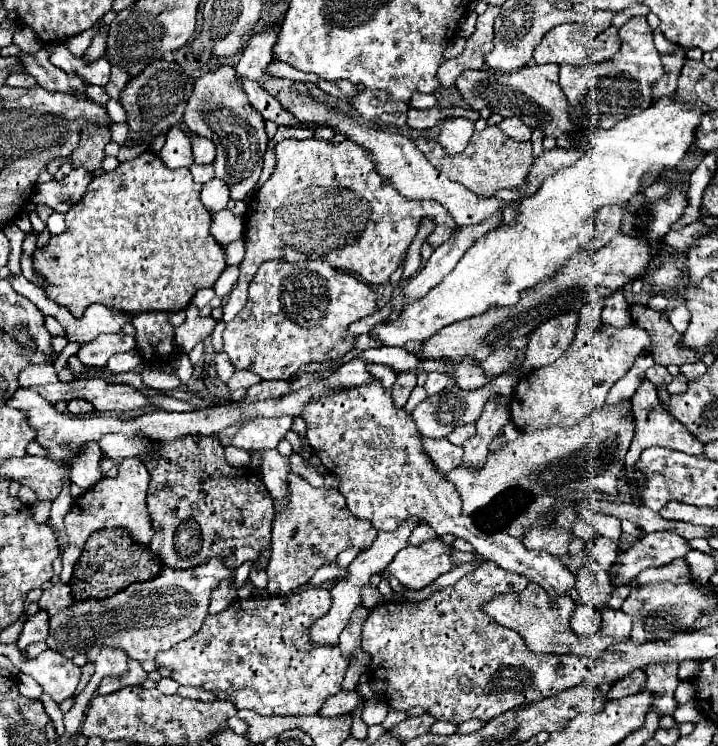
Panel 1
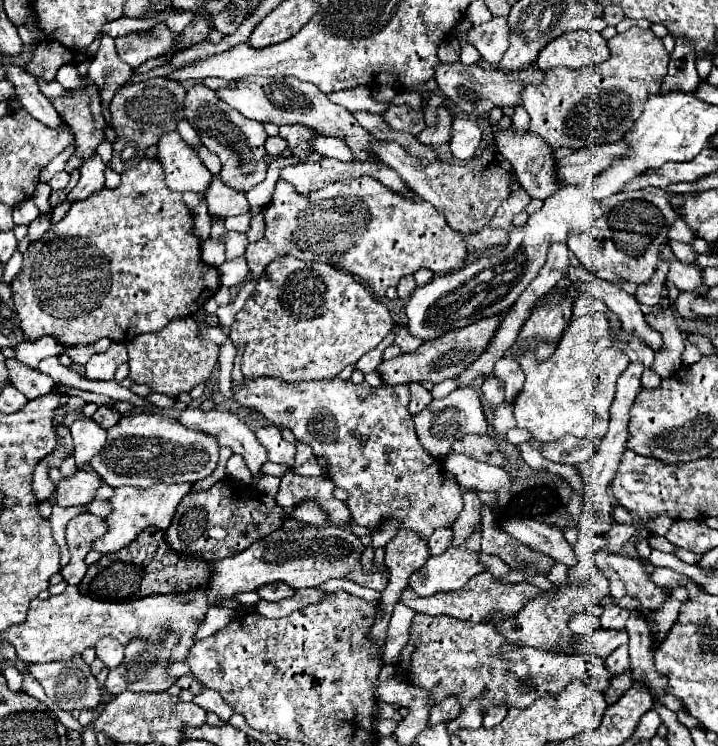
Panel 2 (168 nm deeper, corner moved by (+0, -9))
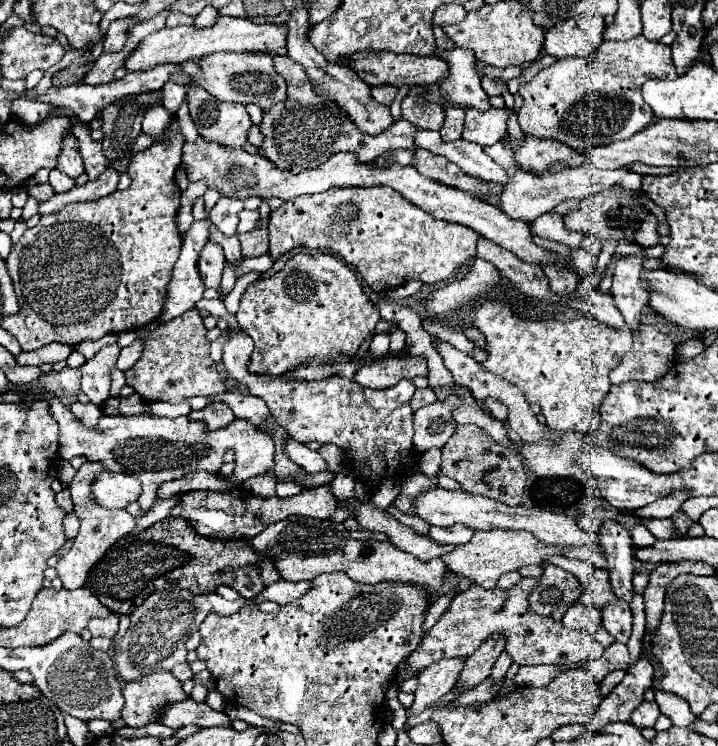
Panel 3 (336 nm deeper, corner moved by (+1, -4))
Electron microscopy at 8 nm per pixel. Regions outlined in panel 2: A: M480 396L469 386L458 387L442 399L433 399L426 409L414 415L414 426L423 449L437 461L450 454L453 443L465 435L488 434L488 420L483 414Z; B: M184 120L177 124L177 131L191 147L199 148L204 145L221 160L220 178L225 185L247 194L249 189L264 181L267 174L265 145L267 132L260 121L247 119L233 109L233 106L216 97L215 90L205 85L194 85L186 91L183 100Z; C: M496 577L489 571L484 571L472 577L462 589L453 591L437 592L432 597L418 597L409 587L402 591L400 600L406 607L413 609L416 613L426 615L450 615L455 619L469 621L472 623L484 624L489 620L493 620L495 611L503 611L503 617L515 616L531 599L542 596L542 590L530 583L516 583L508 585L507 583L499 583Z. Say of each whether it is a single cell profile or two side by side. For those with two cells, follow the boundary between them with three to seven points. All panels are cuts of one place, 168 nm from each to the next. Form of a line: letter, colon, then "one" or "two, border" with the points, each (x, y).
A: one
B: two, border (184, 120), (191, 126), (202, 144)
C: one

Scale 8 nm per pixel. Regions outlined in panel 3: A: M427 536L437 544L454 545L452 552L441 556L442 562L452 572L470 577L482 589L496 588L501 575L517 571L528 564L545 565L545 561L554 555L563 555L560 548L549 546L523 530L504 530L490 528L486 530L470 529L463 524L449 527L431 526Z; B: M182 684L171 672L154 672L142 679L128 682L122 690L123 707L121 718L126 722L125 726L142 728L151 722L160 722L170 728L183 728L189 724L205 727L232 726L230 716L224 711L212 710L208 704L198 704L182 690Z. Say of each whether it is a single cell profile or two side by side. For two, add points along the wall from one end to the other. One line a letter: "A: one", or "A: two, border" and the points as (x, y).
A: two, border (473, 529), (470, 539), (455, 548)
B: two, border (189, 698), (171, 703), (160, 714), (159, 721)

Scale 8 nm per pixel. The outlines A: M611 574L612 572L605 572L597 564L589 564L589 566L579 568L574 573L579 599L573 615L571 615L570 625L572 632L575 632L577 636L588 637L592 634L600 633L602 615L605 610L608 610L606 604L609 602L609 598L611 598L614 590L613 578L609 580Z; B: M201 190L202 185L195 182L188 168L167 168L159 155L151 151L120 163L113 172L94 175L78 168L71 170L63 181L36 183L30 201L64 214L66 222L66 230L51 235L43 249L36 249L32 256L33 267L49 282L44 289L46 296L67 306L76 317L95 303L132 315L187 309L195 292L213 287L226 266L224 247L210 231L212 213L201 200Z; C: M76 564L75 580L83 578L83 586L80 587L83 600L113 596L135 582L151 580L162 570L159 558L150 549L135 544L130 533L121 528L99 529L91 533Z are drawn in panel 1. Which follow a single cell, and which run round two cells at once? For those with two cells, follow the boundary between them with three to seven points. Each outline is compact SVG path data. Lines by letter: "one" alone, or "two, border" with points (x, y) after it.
A: two, border (577, 602), (590, 605), (601, 615)
B: two, border (94, 175), (82, 196), (65, 214)
C: one

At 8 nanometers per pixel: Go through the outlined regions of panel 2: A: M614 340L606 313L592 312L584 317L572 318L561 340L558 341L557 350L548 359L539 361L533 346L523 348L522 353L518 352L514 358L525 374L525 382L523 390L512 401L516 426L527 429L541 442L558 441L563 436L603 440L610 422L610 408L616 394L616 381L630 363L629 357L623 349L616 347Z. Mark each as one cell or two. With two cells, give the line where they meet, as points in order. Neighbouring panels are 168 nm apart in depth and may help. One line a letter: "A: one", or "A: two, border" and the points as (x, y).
A: one

